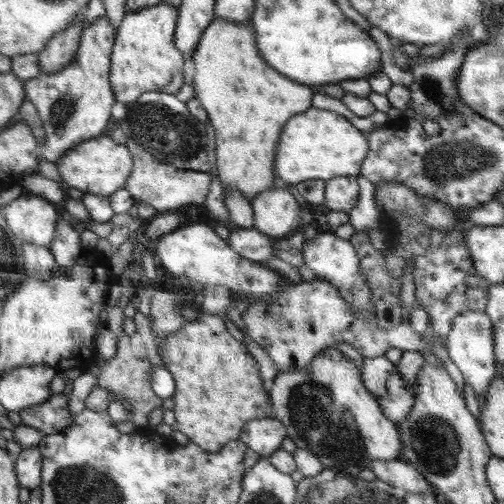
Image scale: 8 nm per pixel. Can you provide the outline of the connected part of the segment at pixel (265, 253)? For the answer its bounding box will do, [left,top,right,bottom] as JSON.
[226,228,276,263]

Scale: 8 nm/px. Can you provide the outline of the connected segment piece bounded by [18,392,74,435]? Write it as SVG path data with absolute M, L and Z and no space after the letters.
M64 392L50 398L49 402L19 412L22 425L39 430L44 435L54 434L70 427L74 415L69 416L69 399Z

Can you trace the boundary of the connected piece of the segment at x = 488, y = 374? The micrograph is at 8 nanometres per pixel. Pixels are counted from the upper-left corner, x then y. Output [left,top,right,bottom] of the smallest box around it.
[444,311,497,399]

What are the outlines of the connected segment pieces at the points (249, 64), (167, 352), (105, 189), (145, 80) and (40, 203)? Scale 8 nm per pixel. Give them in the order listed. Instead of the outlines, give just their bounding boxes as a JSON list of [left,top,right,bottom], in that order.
[[191,17,314,202],[157,311,274,452],[55,136,133,198],[110,2,184,104],[2,195,58,248]]

